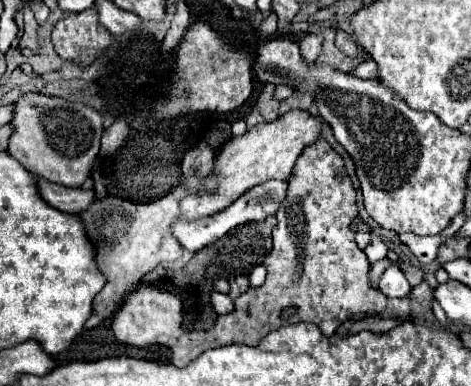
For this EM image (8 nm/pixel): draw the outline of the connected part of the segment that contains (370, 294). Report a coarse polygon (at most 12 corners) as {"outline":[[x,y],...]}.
{"outline":[[324,139],[276,213],[266,281],[170,361],[256,347],[310,321],[326,337],[382,313],[354,241],[356,191]]}

